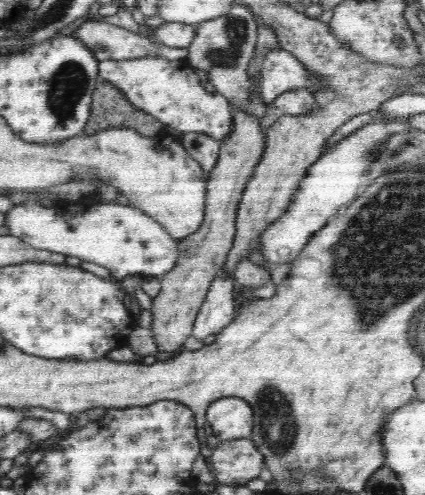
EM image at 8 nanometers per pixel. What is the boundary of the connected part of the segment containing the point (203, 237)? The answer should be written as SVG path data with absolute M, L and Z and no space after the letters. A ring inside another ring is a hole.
M231 104L233 131L221 139L220 155L215 167L206 181L205 220L195 233L177 240L179 257L175 267L160 277L159 295L152 298L153 332L159 353L176 353L192 335L194 321L200 307L213 283L221 273L234 242L237 221L237 208L243 195L247 180L255 166L261 161L265 147L266 134L261 130L259 118L251 116L241 108Z

